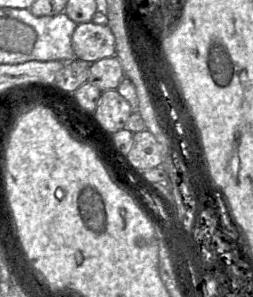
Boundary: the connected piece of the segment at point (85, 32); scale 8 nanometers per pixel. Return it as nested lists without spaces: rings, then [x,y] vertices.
[[[77,24],[71,44],[75,58],[88,63],[115,56],[115,38],[108,25]]]

